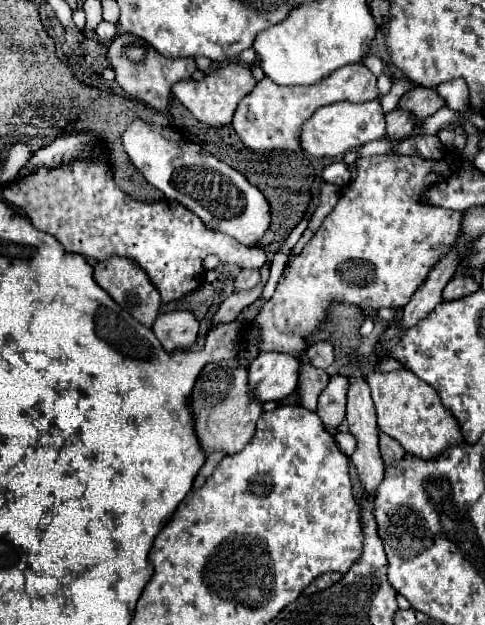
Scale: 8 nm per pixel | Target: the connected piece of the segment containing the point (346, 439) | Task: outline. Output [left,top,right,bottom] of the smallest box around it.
[335,432,357,456]

